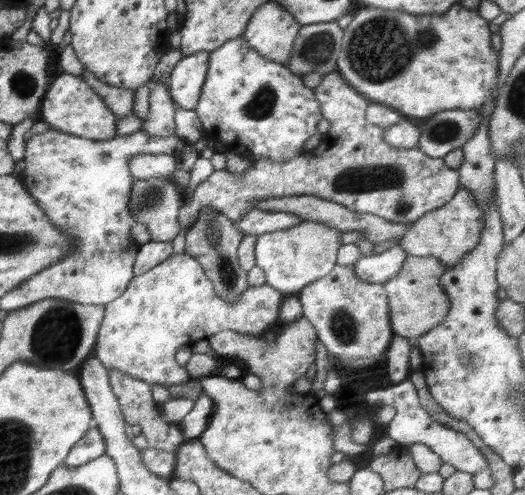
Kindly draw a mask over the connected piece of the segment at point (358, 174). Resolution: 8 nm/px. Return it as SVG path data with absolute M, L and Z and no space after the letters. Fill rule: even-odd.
M337 70L327 73L320 84L314 88L321 114L331 123L327 134L323 135L320 144L291 160L257 160L242 174L233 174L228 170L214 170L203 182L195 188L193 196L185 201L179 210L180 228L193 227L197 221L197 213L203 207L213 207L221 215L239 222L245 214L251 214L252 202L261 202L269 198L285 198L299 196L315 196L336 204L345 206L357 213L373 214L389 222L409 225L435 211L453 199L460 188L458 169L449 168L442 158L431 158L417 147L395 148L384 142L385 128L371 124L365 113L370 103L361 93L358 93Z

